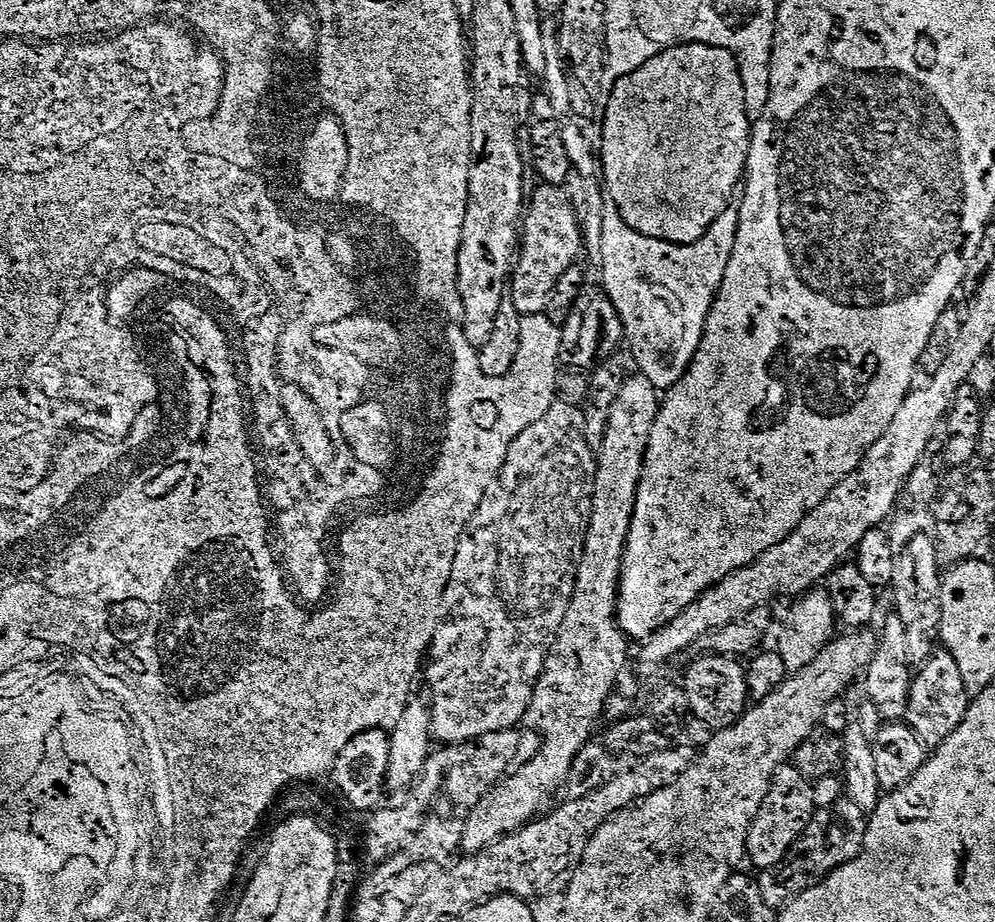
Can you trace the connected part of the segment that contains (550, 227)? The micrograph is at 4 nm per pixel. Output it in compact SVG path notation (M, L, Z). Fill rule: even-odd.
M547 186L537 187L537 192L531 193L526 207L522 212L522 231L518 236L518 255L514 260L514 271L510 276L510 299L513 302L513 313L517 317L539 316L548 307L550 290L554 290L554 282L566 274L571 264L577 263L576 255L582 252L582 224L578 212L572 209L572 204L563 196L560 188Z

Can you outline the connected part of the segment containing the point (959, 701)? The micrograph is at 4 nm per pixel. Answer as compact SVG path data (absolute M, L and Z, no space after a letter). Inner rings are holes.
M937 650L930 659L915 669L910 696L908 698L908 714L906 723L913 734L929 749L939 748L966 718L966 710L970 697L966 690L966 682L962 682L962 674L958 670L958 662L949 652Z

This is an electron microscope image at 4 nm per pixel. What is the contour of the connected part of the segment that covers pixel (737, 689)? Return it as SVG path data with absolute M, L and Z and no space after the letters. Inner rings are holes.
M700 654L684 672L682 687L688 699L689 713L697 716L711 730L723 730L734 726L750 707L747 671L739 659L730 656Z

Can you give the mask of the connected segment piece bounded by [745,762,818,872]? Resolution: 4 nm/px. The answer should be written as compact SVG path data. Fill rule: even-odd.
M785 762L776 768L771 776L766 798L763 799L762 806L747 832L745 855L757 871L761 872L777 865L801 836L802 830L809 824L818 807L813 788L813 783L799 774L791 763Z

